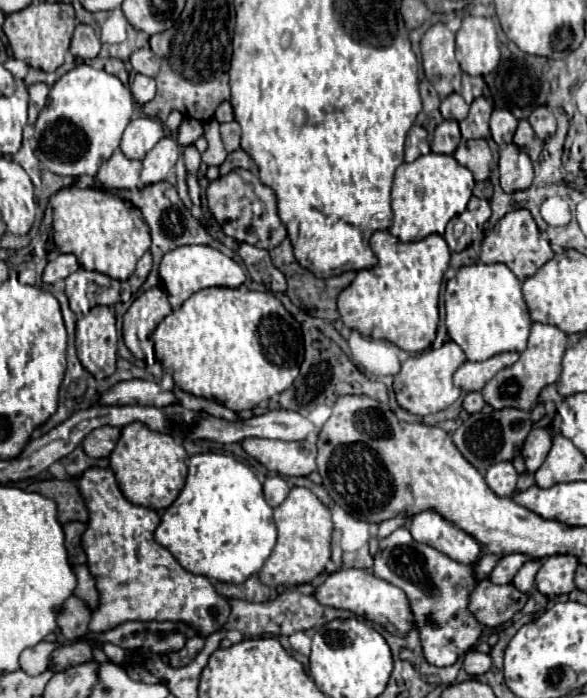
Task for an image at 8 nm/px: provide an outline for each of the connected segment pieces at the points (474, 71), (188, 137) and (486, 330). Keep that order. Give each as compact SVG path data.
M467 15L457 31L457 61L469 75L489 75L499 65L499 41L493 19Z
M185 119L183 123L181 123L181 127L177 129L177 133L175 133L175 139L181 143L181 145L189 145L189 143L193 143L195 139L199 139L203 135L203 125L199 123L199 121L195 121L195 119Z
M475 263L461 267L445 287L447 331L449 337L463 349L467 361L485 361L505 351L521 353L529 337L529 311L521 295L521 281L503 265Z

